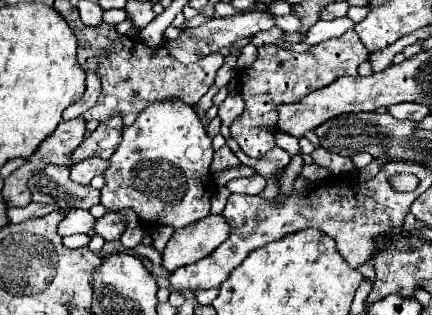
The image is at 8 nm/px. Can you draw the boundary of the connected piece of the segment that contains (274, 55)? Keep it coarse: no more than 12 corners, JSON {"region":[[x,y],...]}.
{"region":[[355,30],[307,52],[259,48],[231,136],[275,148],[277,104],[299,102],[369,58]]}

